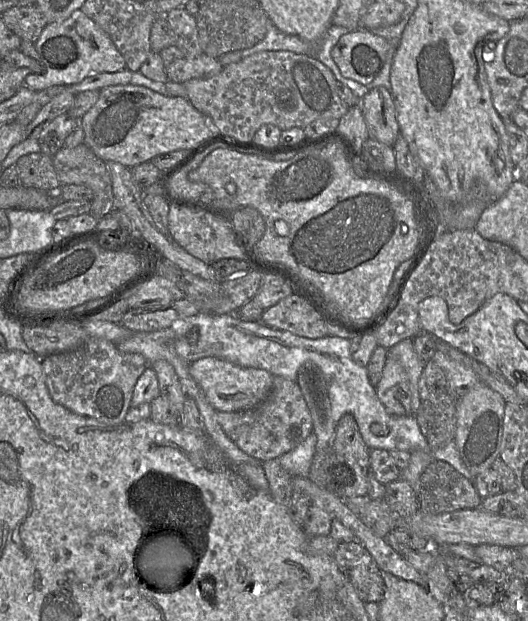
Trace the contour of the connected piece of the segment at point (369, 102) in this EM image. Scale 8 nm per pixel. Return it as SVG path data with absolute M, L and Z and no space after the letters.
M383 86L369 90L361 99L361 110L369 138L393 148L400 130L390 91Z

